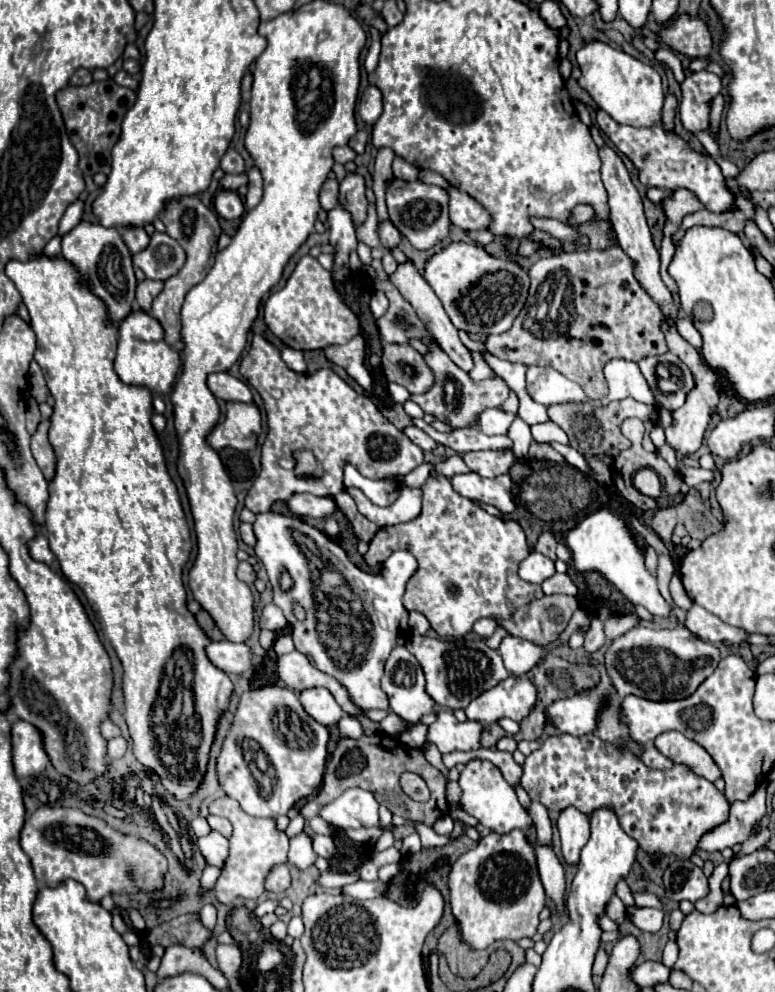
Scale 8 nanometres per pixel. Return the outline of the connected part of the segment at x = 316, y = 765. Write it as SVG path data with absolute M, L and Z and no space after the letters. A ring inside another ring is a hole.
M264 686L258 690L248 690L240 696L240 704L232 722L232 728L226 736L224 750L218 758L220 784L224 792L238 800L242 810L258 818L276 818L286 814L298 800L308 798L322 784L326 756L328 756L328 728L312 720L302 708L298 696L280 686ZM244 740L254 740L260 744L264 754L276 772L276 784L268 796L262 796L258 782L254 780L248 762L242 754Z

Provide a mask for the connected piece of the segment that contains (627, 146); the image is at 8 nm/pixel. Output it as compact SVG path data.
M604 110L596 114L596 120L600 130L614 142L614 146L634 162L634 166L640 172L642 184L656 188L670 188L670 190L686 188L710 212L728 212L728 208L736 204L736 196L734 192L730 192L726 178L720 166L714 162L714 158L690 150L690 146L678 134L668 134L662 128L662 124L654 124L652 128L632 128L618 124Z

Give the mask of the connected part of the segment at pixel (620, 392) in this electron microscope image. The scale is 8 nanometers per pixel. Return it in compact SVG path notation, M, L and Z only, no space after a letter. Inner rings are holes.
M610 360L604 368L604 374L606 374L610 392L600 402L600 406L610 404L614 400L624 400L624 398L634 398L636 402L658 406L658 400L652 396L652 390L648 388L648 382L644 380L636 362Z

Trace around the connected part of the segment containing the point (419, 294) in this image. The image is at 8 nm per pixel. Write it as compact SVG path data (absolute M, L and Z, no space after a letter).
M408 260L404 264L398 264L398 270L394 274L390 274L390 282L400 290L400 294L404 296L406 302L410 302L410 306L414 308L416 316L420 316L420 320L424 320L424 326L428 328L428 332L432 334L432 338L438 342L438 346L452 358L452 362L456 366L460 366L462 370L472 370L472 358L470 358L470 350L460 342L458 330L454 328L454 324L450 322L450 318L446 316L438 296L432 292L432 288L428 286L428 282L422 278L422 274L416 270L416 266Z

